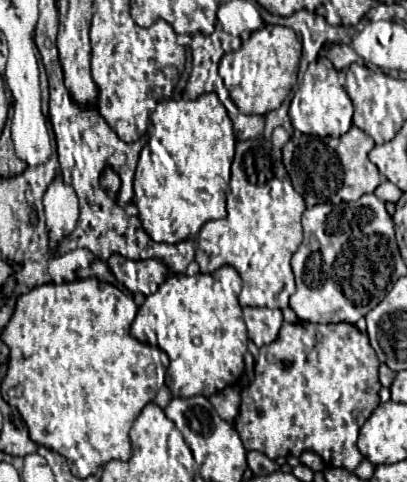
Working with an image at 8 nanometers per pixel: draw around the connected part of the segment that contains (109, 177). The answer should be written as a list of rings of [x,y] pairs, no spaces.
[[[106,169],[106,171],[102,173],[100,185],[102,185],[110,195],[116,195],[116,193],[120,191],[120,177],[118,177],[112,169]]]

